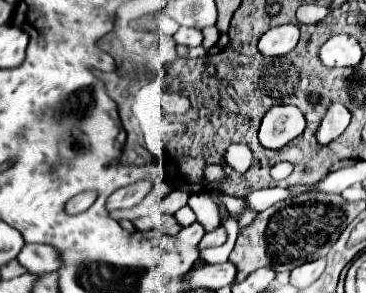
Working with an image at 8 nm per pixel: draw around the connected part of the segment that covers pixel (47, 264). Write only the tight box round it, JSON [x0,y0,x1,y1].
[18,244,60,274]

